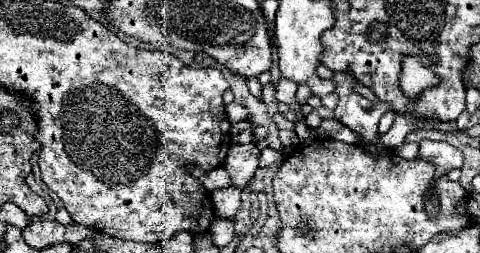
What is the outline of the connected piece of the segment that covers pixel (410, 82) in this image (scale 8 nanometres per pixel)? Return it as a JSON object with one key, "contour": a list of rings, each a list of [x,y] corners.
{"contour":[[[406,57],[402,65],[402,75],[400,75],[400,87],[408,97],[418,97],[422,89],[436,85],[440,79],[432,73],[430,67],[420,63],[418,57]]]}

